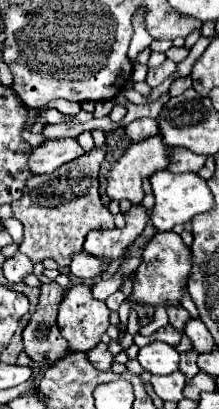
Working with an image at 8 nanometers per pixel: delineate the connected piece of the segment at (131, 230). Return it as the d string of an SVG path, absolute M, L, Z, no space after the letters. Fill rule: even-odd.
M141 205L132 207L133 213L129 211L128 216L134 218L127 219L123 228L90 232L90 236L86 236L84 250L92 252L94 256L106 256L106 260L116 260L121 257L125 249L144 231L150 219L148 209Z

